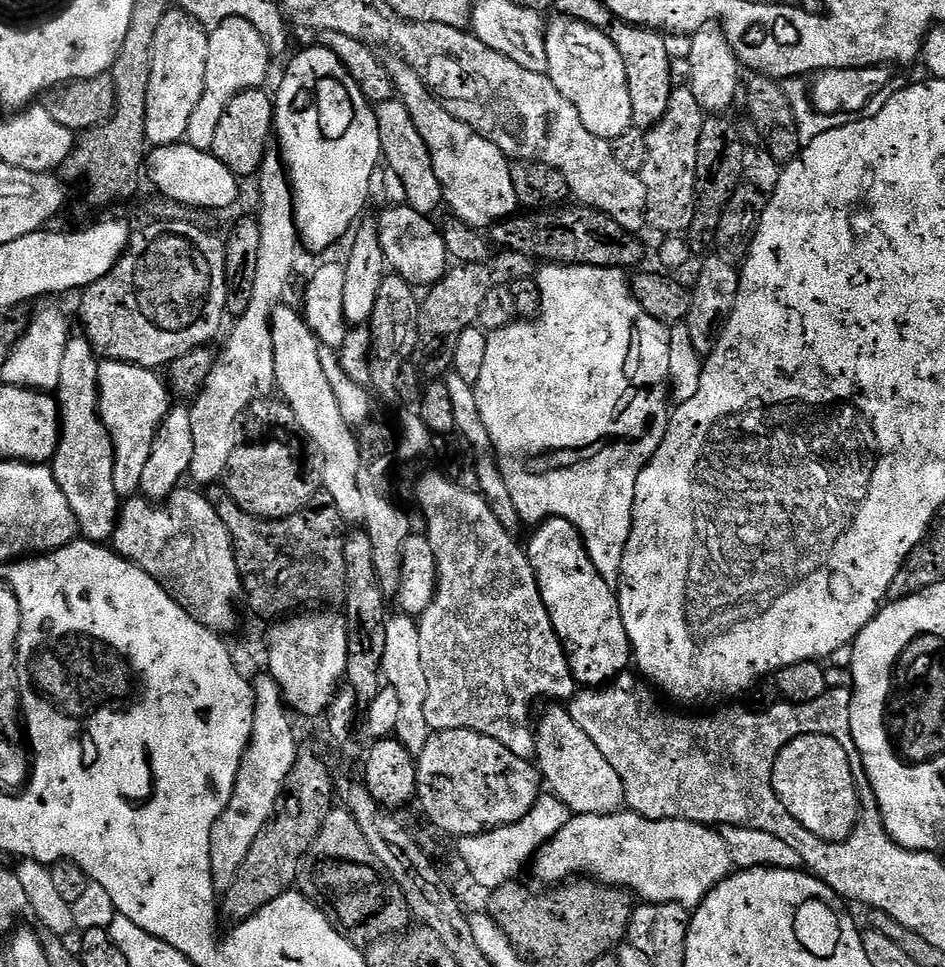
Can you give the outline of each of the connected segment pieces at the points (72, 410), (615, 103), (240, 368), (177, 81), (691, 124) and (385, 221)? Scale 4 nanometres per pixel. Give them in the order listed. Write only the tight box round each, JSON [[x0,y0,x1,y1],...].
[[50,334,122,544],[544,15,633,142],[188,144,299,484],[146,10,209,146],[638,86,706,232],[378,206,450,290]]

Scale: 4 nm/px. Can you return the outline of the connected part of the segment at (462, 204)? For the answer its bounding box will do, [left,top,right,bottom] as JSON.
[386,59,519,230]

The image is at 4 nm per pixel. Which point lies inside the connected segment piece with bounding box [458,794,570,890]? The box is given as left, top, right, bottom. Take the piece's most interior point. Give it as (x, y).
(494, 858)

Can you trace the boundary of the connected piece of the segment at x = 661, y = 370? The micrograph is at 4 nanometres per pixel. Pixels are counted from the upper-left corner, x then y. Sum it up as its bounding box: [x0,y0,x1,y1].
[475,264,670,580]

